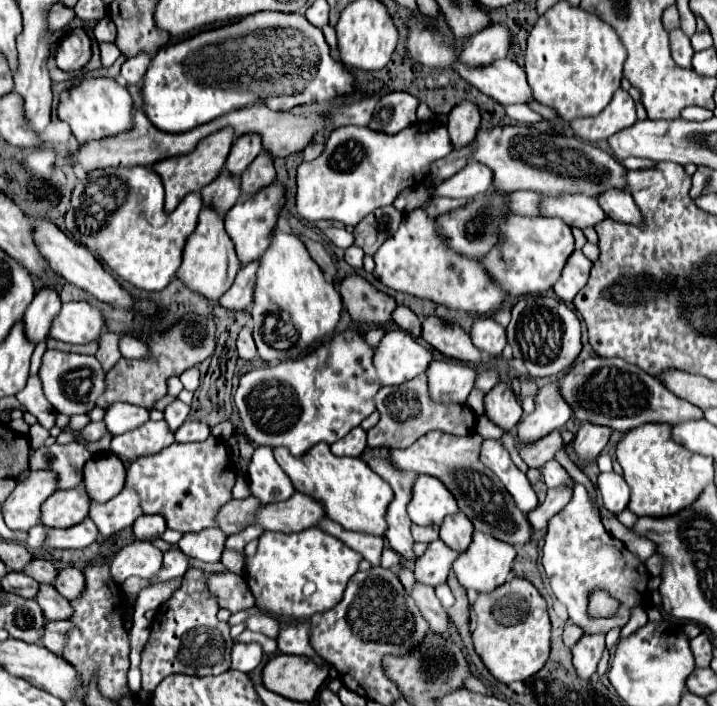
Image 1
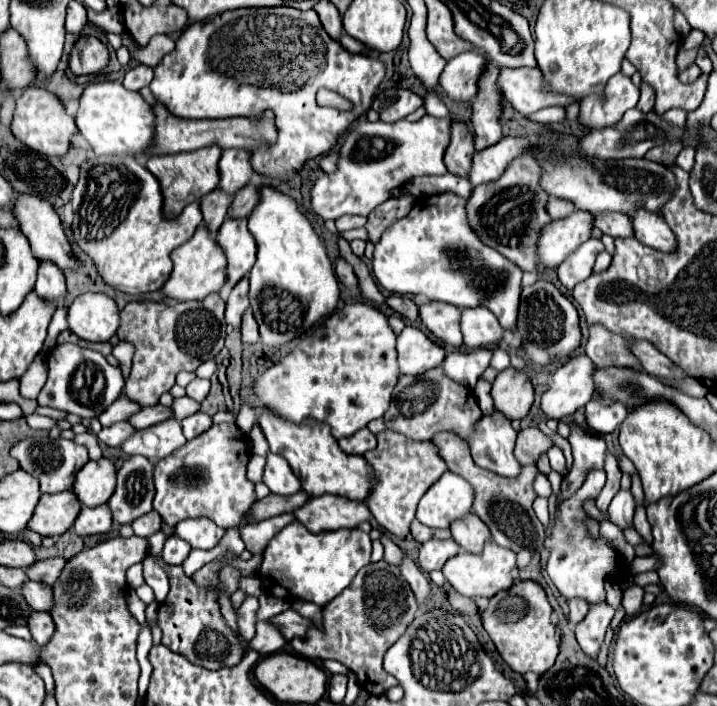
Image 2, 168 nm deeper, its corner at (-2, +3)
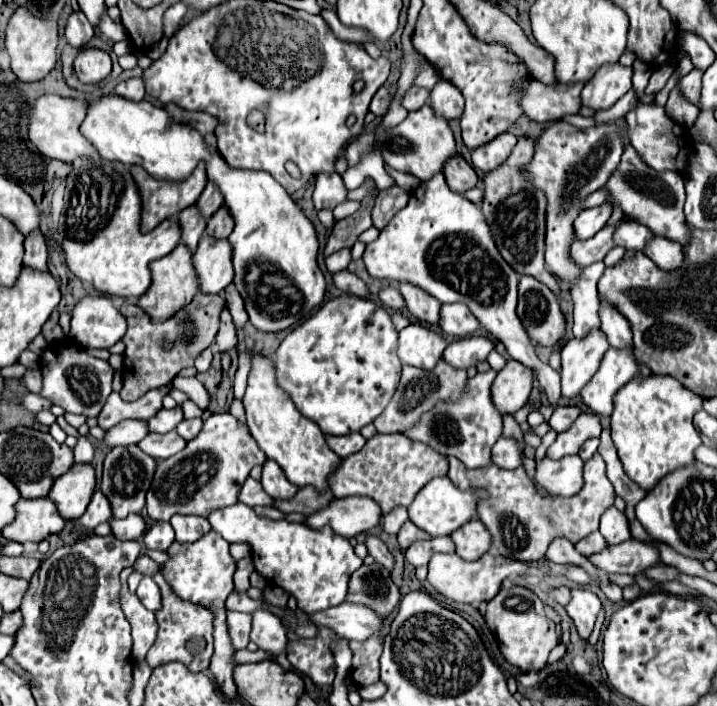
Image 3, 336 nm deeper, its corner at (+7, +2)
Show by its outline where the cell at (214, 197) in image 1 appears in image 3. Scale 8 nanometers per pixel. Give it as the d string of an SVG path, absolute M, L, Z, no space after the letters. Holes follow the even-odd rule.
M187 207L177 215L179 227L181 227L181 243L189 247L189 251L197 249L197 243L207 227L207 221L199 215L197 207Z

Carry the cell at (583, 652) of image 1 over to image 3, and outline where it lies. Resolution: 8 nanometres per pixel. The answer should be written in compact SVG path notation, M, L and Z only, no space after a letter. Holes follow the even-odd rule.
M575 587L575 589L571 589L571 601L569 601L569 605L565 609L567 609L567 615L573 619L579 635L583 639L587 639L591 635L591 631L593 631L595 617L601 611L599 597L589 589Z

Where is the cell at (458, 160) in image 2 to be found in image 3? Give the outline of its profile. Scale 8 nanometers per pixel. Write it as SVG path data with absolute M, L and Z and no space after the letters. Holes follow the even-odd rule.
M455 155L453 159L449 159L445 163L445 169L443 169L443 175L447 179L447 185L449 189L453 189L455 193L465 193L469 189L473 189L479 181L475 169L461 157L461 155Z

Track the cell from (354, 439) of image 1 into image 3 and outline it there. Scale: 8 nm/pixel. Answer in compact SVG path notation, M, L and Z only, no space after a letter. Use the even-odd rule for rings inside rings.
M351 433L351 435L343 435L343 437L325 437L327 445L331 447L331 451L335 451L341 459L349 457L357 451L361 451L361 447L365 445L365 437L361 433Z

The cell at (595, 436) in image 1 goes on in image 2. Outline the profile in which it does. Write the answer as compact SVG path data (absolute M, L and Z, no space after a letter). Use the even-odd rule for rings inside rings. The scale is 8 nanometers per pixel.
M592 398L586 404L586 424L592 432L606 436L610 432L614 432L626 418L626 408L618 402L614 402L612 406L602 406L596 398Z

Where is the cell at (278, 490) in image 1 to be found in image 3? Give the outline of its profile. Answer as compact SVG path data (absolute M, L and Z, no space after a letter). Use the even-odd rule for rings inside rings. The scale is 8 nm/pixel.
M267 461L263 465L263 477L261 477L261 485L265 489L267 495L271 495L273 499L289 499L297 493L299 487L295 487L293 483L287 481L283 469L275 463L275 461Z

